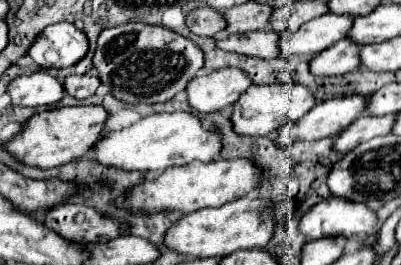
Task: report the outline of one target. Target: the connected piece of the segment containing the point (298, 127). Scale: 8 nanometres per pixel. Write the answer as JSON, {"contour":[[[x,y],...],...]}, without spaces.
{"contour":[[[362,94],[324,100],[298,122],[288,122],[286,126],[282,126],[276,136],[276,144],[290,148],[298,140],[338,136],[364,114],[364,106],[368,106],[368,96]]]}

